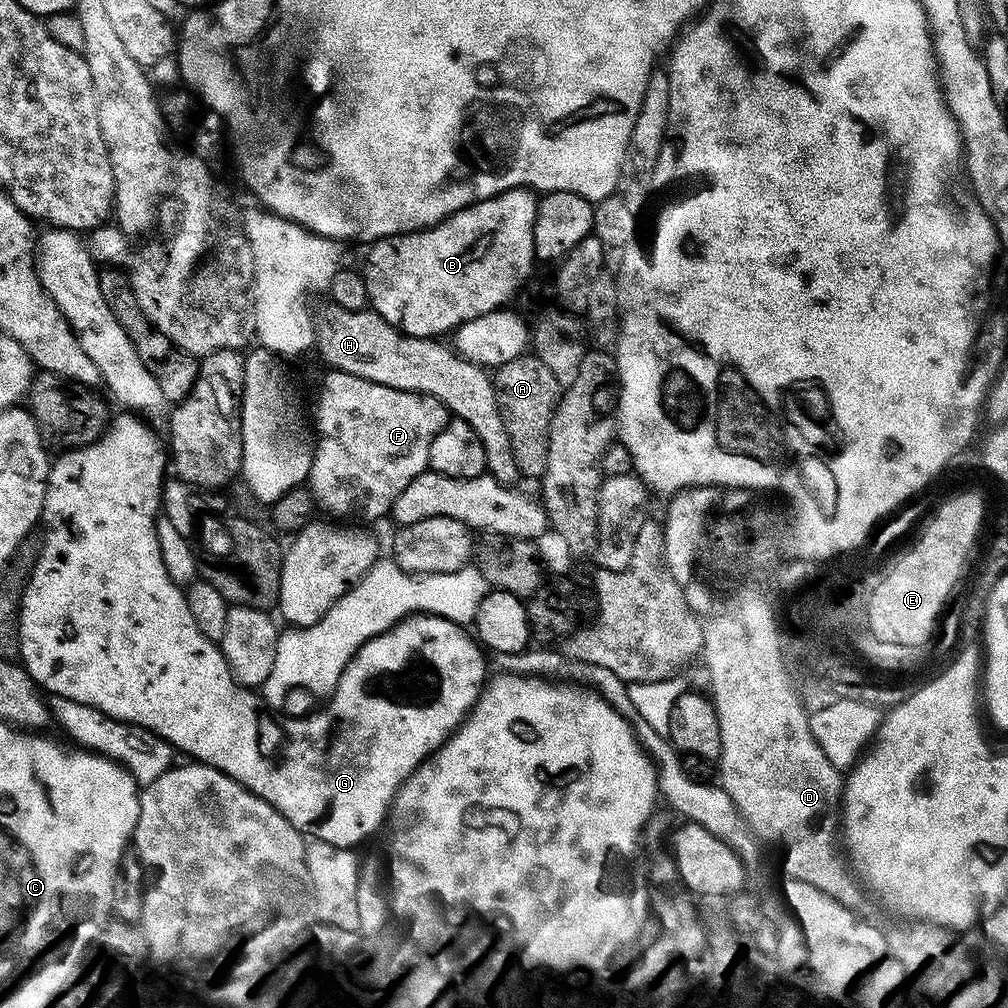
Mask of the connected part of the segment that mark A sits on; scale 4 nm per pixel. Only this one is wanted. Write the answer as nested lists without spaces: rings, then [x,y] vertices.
[[[525,354],[501,364],[495,369],[494,383],[498,410],[501,411],[502,421],[505,422],[510,446],[513,447],[514,458],[517,460],[517,466],[520,467],[521,477],[543,477],[548,466],[548,433],[551,430],[552,415],[556,413],[556,408],[560,404],[562,385],[558,382],[558,378],[554,378],[554,374],[550,374],[550,366],[546,366],[546,362],[542,362],[535,354]]]

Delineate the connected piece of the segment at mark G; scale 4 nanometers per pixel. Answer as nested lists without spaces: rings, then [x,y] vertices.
[[[120,414],[120,416],[111,421],[107,427],[107,431],[100,439],[93,442],[93,444],[87,444],[85,448],[70,448],[59,453],[60,457],[51,461],[48,469],[48,482],[44,489],[44,511],[42,513],[42,528],[44,524],[44,532],[42,531],[42,543],[40,545],[40,557],[36,560],[36,565],[32,571],[32,576],[28,580],[27,586],[24,587],[24,597],[20,603],[20,655],[19,659],[22,661],[22,667],[27,672],[29,678],[35,681],[35,683],[43,689],[45,693],[53,692],[54,697],[61,700],[73,700],[74,702],[82,702],[86,706],[94,706],[98,710],[102,710],[107,716],[112,716],[116,720],[124,720],[128,724],[136,724],[140,728],[150,730],[154,735],[160,736],[172,745],[173,749],[185,752],[185,757],[191,758],[193,761],[201,764],[208,764],[211,768],[217,768],[222,774],[226,774],[234,782],[241,784],[247,792],[252,792],[258,798],[262,798],[270,805],[274,810],[278,810],[278,814],[282,814],[282,818],[286,818],[298,831],[305,837],[311,838],[313,841],[322,844],[331,844],[333,848],[351,848],[355,849],[356,844],[363,842],[367,836],[372,836],[380,828],[380,823],[387,821],[390,816],[390,809],[393,807],[396,799],[396,793],[400,791],[405,780],[416,771],[418,765],[424,763],[429,756],[432,755],[436,749],[442,747],[448,737],[453,735],[459,729],[460,725],[464,723],[466,717],[471,713],[473,704],[476,703],[476,699],[479,698],[481,691],[486,683],[486,675],[484,676],[484,656],[481,645],[477,643],[471,635],[467,636],[465,629],[459,624],[455,624],[453,620],[447,620],[441,616],[430,616],[427,614],[409,614],[404,617],[400,623],[394,625],[388,632],[383,632],[382,635],[376,636],[373,640],[367,640],[355,654],[352,656],[352,660],[346,666],[346,670],[342,670],[342,678],[338,682],[336,691],[332,693],[328,704],[324,709],[313,711],[307,716],[301,716],[299,718],[284,718],[281,719],[281,724],[275,720],[273,713],[266,707],[263,699],[253,689],[246,688],[244,685],[239,684],[236,677],[232,675],[230,666],[226,662],[224,653],[220,651],[219,643],[210,638],[206,638],[206,634],[202,634],[202,630],[198,630],[198,622],[194,622],[194,618],[190,614],[190,606],[188,605],[188,598],[183,587],[180,587],[174,581],[171,580],[170,574],[167,573],[166,566],[163,564],[162,550],[159,549],[159,536],[156,533],[158,517],[162,512],[162,497],[164,494],[164,485],[166,483],[166,475],[164,476],[164,464],[166,468],[166,448],[160,440],[143,424],[141,417],[136,414]]]

